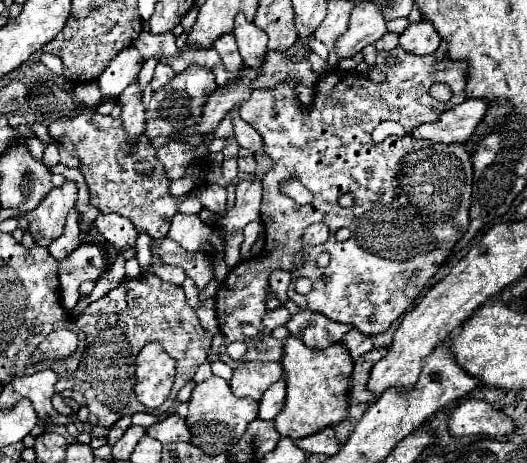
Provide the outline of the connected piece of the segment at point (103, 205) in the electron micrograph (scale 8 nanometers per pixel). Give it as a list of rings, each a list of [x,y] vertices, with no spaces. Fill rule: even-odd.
[[[79,111],[75,119],[59,119],[59,123],[49,123],[47,129],[49,135],[59,139],[71,155],[79,157],[79,171],[87,181],[93,207],[101,213],[119,213],[127,217],[139,233],[143,231],[153,239],[167,237],[169,225],[187,195],[173,197],[169,193],[167,175],[155,157],[155,147],[145,135],[129,141],[121,119],[113,119],[109,115],[103,117],[93,111]],[[133,161],[157,161],[155,171],[151,175],[139,175],[133,171]]]

